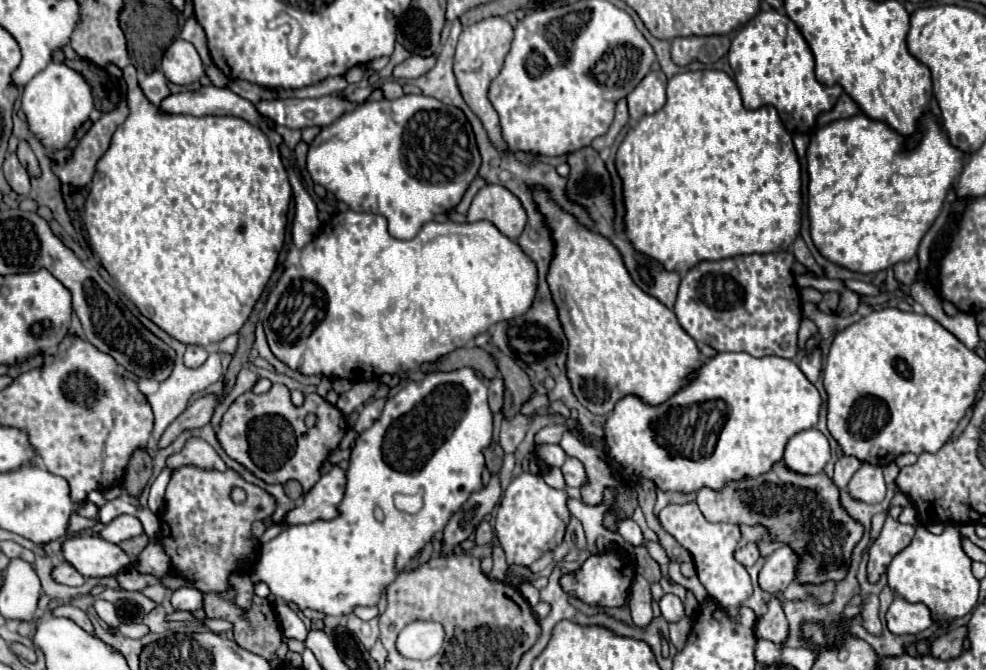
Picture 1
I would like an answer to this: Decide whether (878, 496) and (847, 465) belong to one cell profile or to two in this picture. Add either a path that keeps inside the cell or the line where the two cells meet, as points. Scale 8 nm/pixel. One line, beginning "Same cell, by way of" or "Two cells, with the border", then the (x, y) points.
Two cells, with the border (847, 489), (848, 484), (852, 479), (852, 476), (854, 476), (854, 474), (862, 467), (863, 463)

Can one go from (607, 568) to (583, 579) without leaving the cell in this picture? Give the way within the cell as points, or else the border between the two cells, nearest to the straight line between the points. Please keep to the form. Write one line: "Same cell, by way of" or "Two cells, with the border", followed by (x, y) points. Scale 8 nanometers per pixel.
Same cell, by way of (596, 582)

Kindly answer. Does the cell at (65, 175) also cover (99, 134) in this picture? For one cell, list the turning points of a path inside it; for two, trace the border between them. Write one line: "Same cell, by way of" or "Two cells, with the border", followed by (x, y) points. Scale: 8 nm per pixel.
Same cell, by way of (81, 154)

